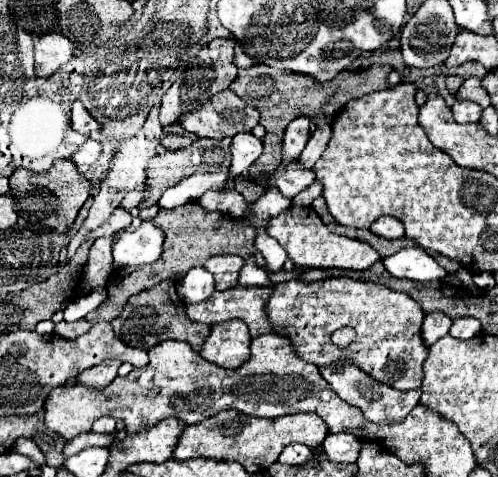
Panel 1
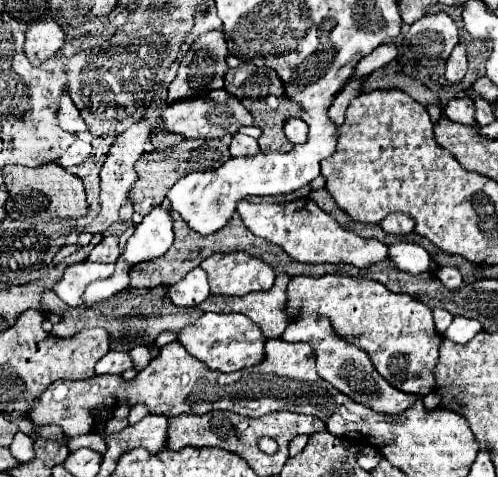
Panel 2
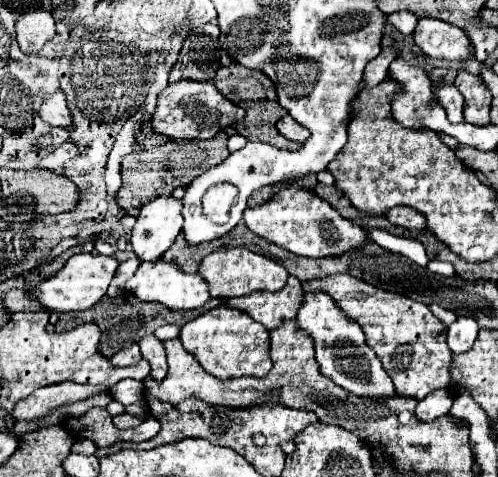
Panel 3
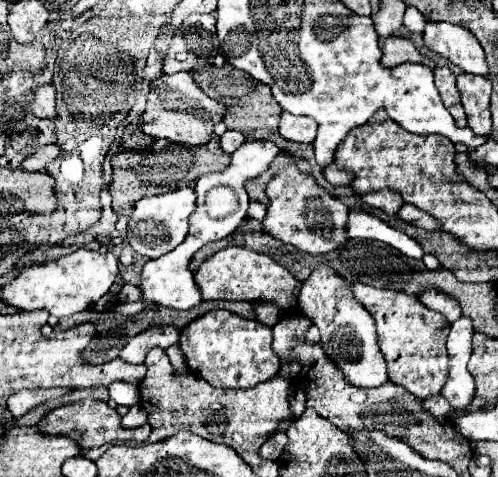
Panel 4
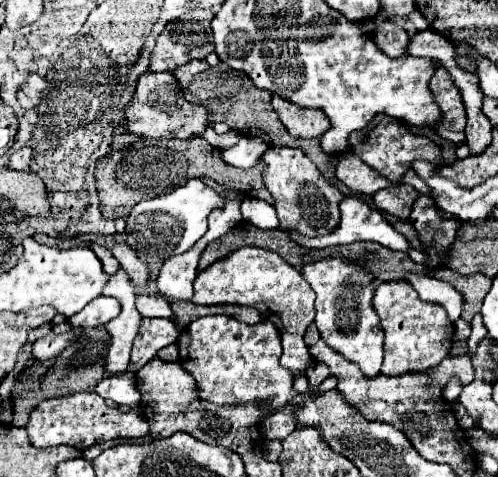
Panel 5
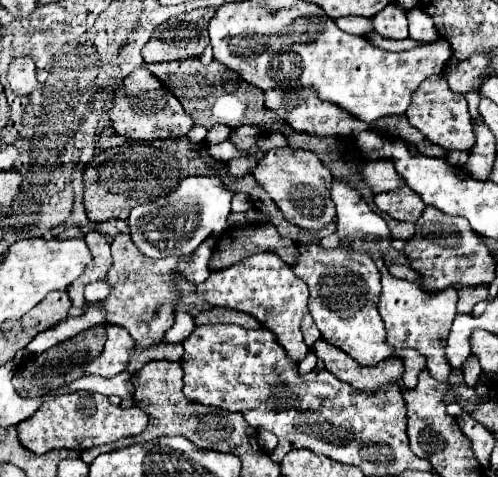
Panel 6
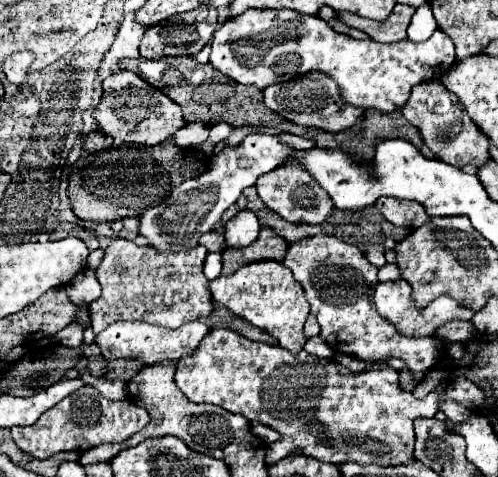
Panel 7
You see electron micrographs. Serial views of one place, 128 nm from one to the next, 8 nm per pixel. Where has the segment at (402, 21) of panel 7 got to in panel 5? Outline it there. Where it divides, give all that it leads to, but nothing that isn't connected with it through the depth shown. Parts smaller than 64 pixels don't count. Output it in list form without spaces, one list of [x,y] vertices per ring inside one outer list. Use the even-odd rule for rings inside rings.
[[[384,22],[374,32],[374,42],[392,58],[406,54],[408,40],[410,40],[408,32],[394,22]]]

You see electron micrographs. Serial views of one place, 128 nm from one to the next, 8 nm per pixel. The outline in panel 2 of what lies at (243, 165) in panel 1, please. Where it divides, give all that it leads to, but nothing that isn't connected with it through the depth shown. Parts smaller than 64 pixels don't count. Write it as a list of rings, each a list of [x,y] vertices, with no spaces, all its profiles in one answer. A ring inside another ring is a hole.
[[[234,134],[232,144],[230,144],[232,156],[246,156],[246,154],[252,154],[256,150],[258,150],[258,142],[254,138],[244,136],[244,134]]]

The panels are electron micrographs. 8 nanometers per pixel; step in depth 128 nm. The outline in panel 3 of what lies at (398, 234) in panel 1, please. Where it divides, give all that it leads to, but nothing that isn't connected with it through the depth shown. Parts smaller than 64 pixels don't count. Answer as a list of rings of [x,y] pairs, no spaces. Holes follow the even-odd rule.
[[[396,206],[392,210],[386,212],[386,218],[402,228],[410,228],[410,230],[422,230],[426,228],[426,218],[422,212],[410,208],[410,206]]]

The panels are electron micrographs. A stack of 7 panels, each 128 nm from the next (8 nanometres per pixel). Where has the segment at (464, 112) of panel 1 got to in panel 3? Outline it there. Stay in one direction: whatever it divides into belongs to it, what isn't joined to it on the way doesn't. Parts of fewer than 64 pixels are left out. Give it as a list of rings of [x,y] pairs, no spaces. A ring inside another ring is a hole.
[[[440,82],[438,90],[436,90],[436,98],[440,102],[440,106],[446,110],[448,120],[450,122],[462,122],[464,120],[464,96],[460,96],[458,88],[454,84],[446,84]]]

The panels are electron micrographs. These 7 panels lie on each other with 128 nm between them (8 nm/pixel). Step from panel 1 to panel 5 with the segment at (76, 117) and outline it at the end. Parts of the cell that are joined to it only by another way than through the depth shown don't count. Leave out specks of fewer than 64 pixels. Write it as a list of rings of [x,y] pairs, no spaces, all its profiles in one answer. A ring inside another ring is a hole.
[[[30,74],[26,82],[20,84],[18,88],[18,102],[22,108],[36,108],[40,104],[40,96],[46,88],[46,80],[38,74]]]

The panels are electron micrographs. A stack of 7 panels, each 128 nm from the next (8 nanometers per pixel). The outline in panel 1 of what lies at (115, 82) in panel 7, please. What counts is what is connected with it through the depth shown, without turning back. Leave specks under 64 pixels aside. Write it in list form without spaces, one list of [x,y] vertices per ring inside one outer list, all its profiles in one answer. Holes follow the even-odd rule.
[[[222,90],[216,96],[212,96],[202,108],[182,114],[178,122],[186,132],[190,132],[198,138],[226,138],[226,136],[232,138],[238,132],[250,132],[258,124],[258,120],[260,120],[260,114],[256,112],[256,108],[248,106],[232,90]]]

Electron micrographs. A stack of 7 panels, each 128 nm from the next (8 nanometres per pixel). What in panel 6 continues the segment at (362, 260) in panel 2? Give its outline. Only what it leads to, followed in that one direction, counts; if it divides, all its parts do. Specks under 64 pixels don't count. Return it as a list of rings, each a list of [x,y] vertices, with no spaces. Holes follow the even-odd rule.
[[[290,146],[270,150],[264,158],[264,164],[256,168],[254,178],[270,194],[270,198],[282,210],[284,218],[300,228],[320,230],[336,216],[328,190],[328,184],[332,184],[332,174],[328,168],[324,168],[318,156],[308,150],[294,150]]]

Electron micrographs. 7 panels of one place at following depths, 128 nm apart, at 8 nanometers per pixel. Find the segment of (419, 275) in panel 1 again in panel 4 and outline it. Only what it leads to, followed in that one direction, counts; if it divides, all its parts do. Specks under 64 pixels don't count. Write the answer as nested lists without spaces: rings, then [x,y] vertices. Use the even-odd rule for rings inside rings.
[[[352,210],[348,214],[346,232],[348,232],[348,238],[364,238],[364,240],[384,242],[384,244],[396,248],[398,252],[402,252],[410,258],[422,258],[424,256],[424,252],[416,240],[412,240],[410,236],[406,236],[400,230],[390,228],[378,216],[372,216],[372,214],[362,212],[362,210]]]

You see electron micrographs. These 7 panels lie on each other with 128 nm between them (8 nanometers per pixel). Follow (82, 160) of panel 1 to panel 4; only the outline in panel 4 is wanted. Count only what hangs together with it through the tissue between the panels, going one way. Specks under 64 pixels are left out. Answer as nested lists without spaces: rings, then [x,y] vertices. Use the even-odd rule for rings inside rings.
[[[54,144],[44,146],[44,148],[38,148],[34,154],[30,154],[30,156],[24,160],[22,168],[24,168],[24,170],[40,170],[40,172],[44,172],[46,166],[58,156],[58,152],[60,152],[60,150],[58,150]]]

